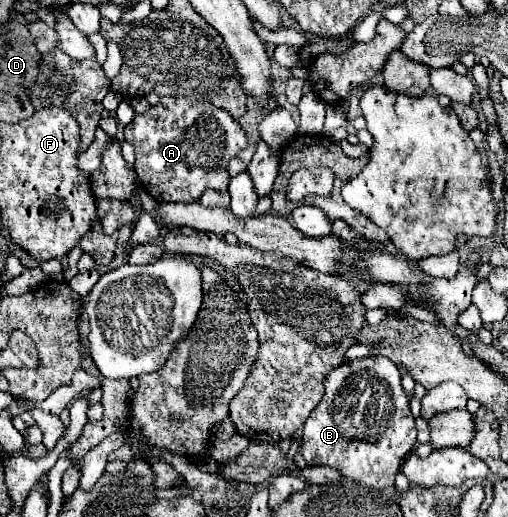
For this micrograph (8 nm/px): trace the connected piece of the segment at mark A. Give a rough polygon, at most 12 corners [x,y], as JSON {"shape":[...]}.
{"shape":[[163,96],[123,138],[157,202],[227,192],[247,134],[211,102]]}

